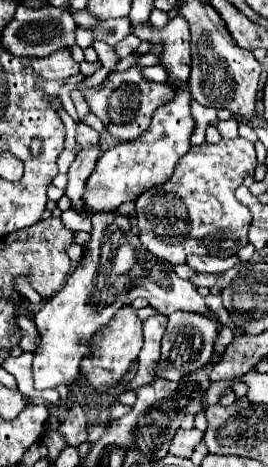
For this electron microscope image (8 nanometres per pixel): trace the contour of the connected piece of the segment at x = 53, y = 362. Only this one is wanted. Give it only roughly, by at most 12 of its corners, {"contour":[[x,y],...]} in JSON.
{"contour":[[118,211],[90,219],[66,285],[34,315],[36,389],[76,381],[94,331],[146,297],[218,321]]}

